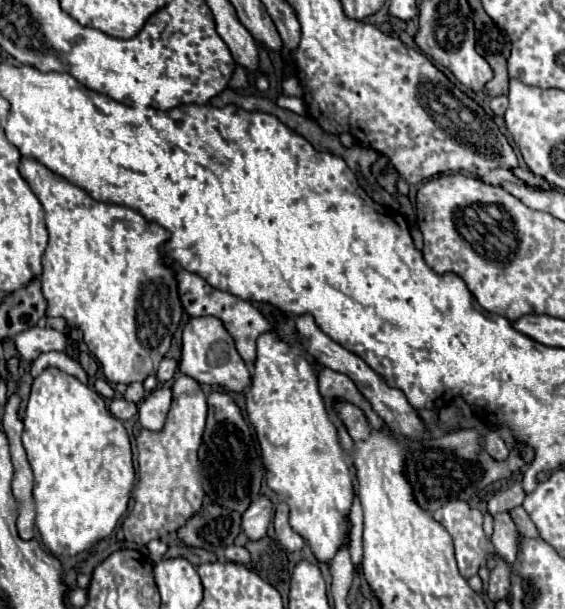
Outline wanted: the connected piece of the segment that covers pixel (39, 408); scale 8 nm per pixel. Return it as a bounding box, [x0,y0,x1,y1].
[22,368,134,556]

